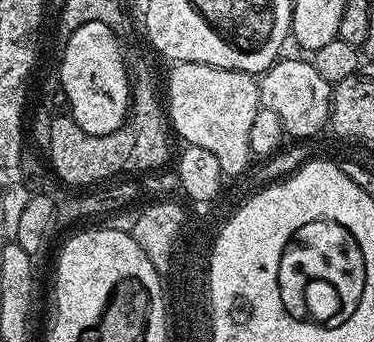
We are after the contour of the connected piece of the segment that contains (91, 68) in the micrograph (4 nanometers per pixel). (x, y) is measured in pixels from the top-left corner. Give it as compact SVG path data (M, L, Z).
M85 23L77 27L69 37L69 41L61 46L63 58L57 63L61 73L61 86L67 96L69 107L75 111L72 118L81 127L81 131L89 131L89 135L109 135L123 125L131 103L131 83L124 50L119 50L119 40L114 31L105 23Z

